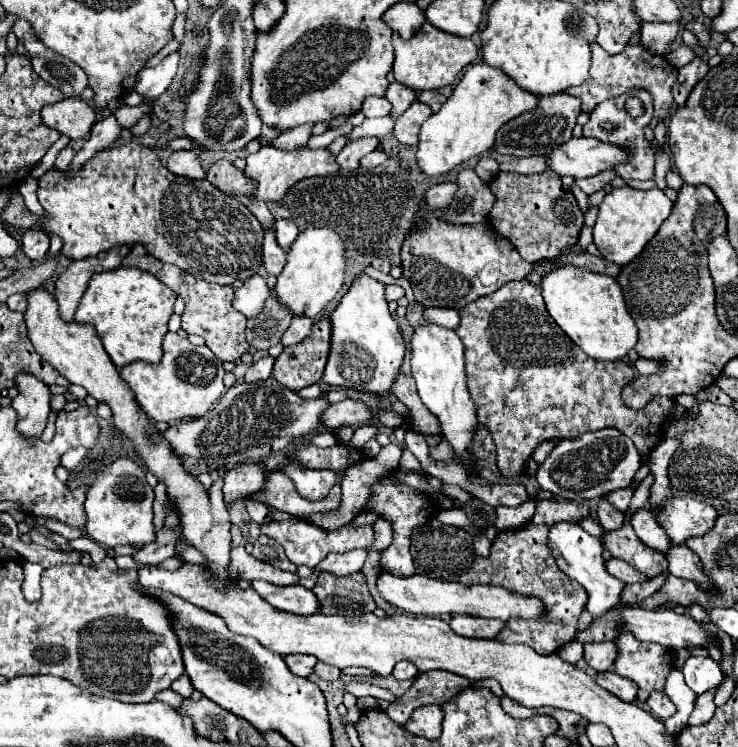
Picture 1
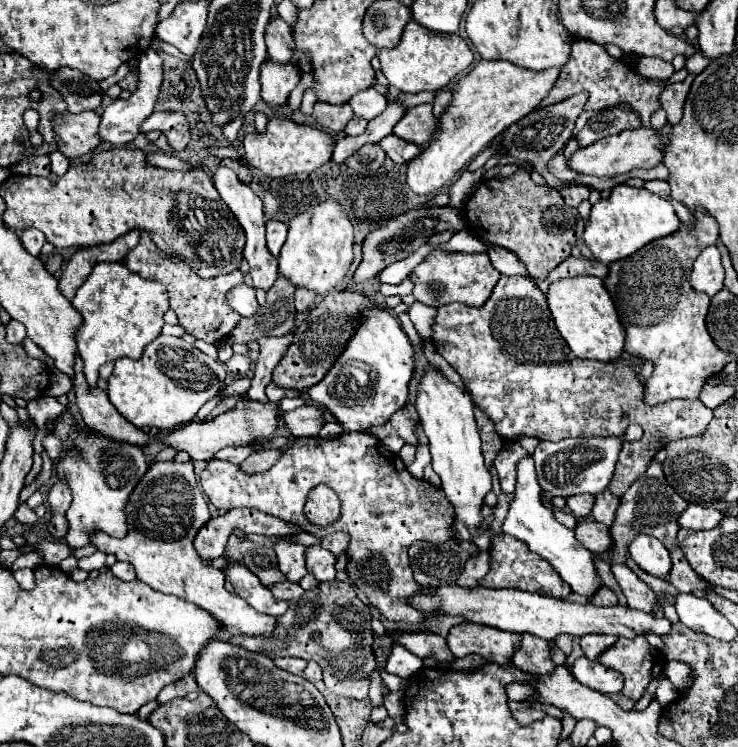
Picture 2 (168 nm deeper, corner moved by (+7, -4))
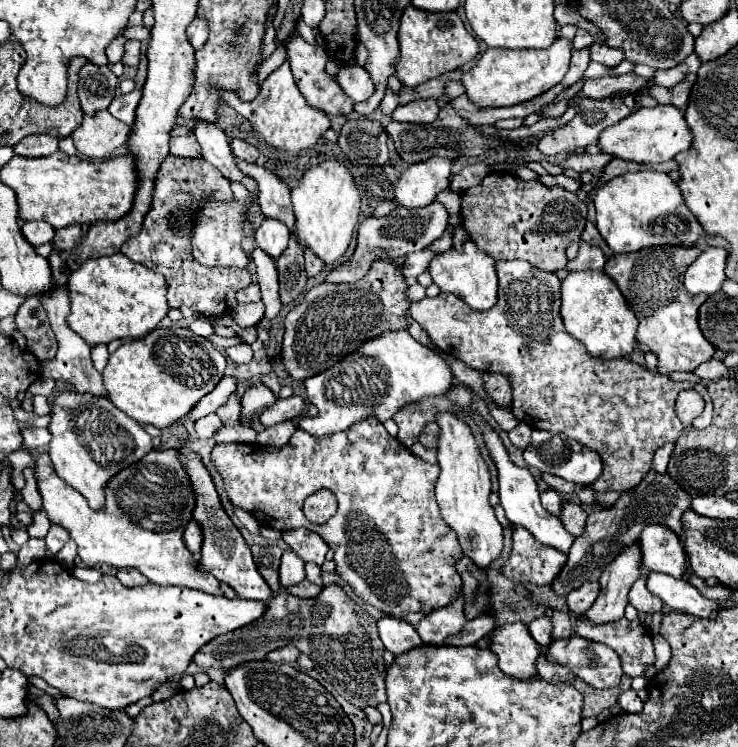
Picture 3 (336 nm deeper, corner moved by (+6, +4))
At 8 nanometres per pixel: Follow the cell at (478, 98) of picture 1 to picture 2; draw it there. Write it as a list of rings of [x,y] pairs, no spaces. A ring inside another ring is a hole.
[[[480,60],[466,76],[462,76],[456,86],[454,86],[454,98],[450,108],[442,114],[440,122],[440,134],[428,142],[426,150],[416,156],[414,160],[408,162],[408,186],[412,188],[414,194],[420,196],[434,196],[438,190],[444,190],[452,184],[454,176],[472,160],[476,158],[500,132],[504,132],[510,124],[518,122],[526,114],[530,114],[552,90],[552,84],[558,80],[560,68],[546,68],[544,72],[528,72],[526,68],[516,68],[516,64],[508,64],[506,60],[496,62],[496,60]]]

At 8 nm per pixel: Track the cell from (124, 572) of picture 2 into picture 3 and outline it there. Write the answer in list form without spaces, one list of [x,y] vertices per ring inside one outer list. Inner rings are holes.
[[[121,568],[121,570],[117,570],[117,578],[119,578],[119,582],[121,584],[125,584],[125,586],[141,586],[141,584],[147,584],[149,580],[145,580],[145,576],[141,576],[137,570],[133,570],[133,568]]]

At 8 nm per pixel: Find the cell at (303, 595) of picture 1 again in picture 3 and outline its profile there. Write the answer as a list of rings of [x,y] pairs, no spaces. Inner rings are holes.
[[[181,452],[181,462],[185,462],[185,468],[189,472],[189,478],[193,480],[193,488],[197,492],[197,510],[193,512],[193,518],[201,524],[203,528],[203,548],[201,548],[201,562],[199,566],[205,572],[211,572],[219,582],[227,582],[239,598],[245,600],[259,600],[259,602],[269,602],[273,598],[271,588],[259,574],[255,562],[251,560],[251,550],[239,530],[231,524],[229,516],[221,508],[219,494],[211,482],[211,476],[201,464],[201,458],[197,454],[183,454]]]

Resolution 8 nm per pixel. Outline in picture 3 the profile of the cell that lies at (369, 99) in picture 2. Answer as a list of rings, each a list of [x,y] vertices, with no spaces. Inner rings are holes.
[[[359,64],[343,66],[337,74],[337,82],[353,102],[365,102],[375,92],[375,82],[371,80],[369,72]]]

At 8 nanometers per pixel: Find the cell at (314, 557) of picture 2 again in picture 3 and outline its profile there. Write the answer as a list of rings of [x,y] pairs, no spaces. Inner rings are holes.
[[[305,528],[287,530],[287,532],[283,532],[283,540],[305,562],[315,562],[319,566],[325,562],[325,554],[327,554],[329,546],[315,532],[305,530]]]

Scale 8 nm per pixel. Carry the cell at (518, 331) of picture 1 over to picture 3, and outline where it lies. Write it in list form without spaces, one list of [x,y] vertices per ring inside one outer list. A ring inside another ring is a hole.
[[[511,260],[511,262],[497,262],[497,276],[499,276],[499,296],[497,296],[497,304],[491,310],[477,312],[469,308],[465,302],[461,302],[457,296],[441,292],[435,298],[423,298],[411,304],[409,314],[413,320],[421,324],[421,328],[427,330],[431,340],[437,346],[441,346],[447,354],[463,360],[467,366],[479,372],[503,374],[513,388],[511,412],[515,414],[515,418],[527,422],[531,428],[567,434],[569,438],[579,440],[581,444],[599,452],[599,456],[605,462],[605,468],[601,478],[593,484],[593,490],[627,492],[641,482],[645,472],[649,472],[651,468],[655,450],[667,442],[675,442],[677,436],[683,432],[683,424],[675,414],[675,400],[681,390],[693,388],[705,400],[705,410],[701,416],[693,420],[693,428],[701,430],[711,424],[713,404],[709,400],[705,384],[675,382],[667,376],[649,372],[647,368],[627,358],[615,358],[615,360],[595,358],[585,350],[581,342],[565,334],[559,336],[561,332],[565,332],[559,316],[561,280],[553,272],[541,272],[529,262]]]

